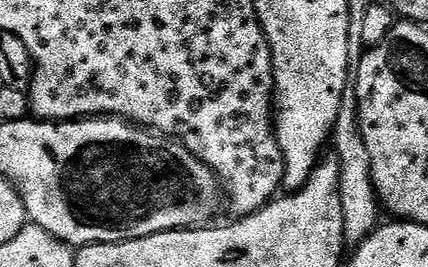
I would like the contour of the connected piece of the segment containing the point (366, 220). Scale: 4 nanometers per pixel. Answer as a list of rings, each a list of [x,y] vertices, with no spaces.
[[[349,88],[342,96],[342,108],[338,108],[338,120],[334,120],[331,149],[340,161],[340,196],[342,198],[342,220],[344,221],[344,240],[348,244],[359,244],[368,239],[381,225],[382,207],[376,197],[370,172],[370,155],[362,141],[362,128],[358,124],[358,100],[355,89]]]

